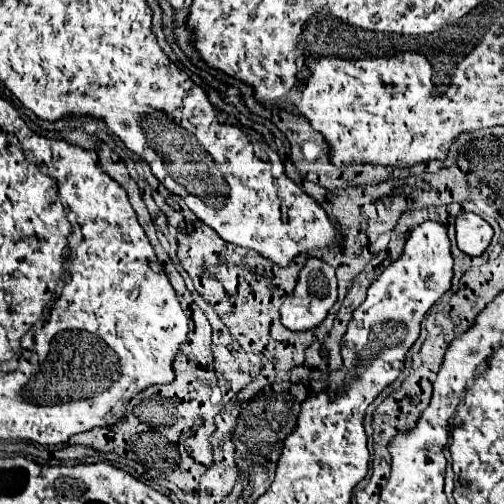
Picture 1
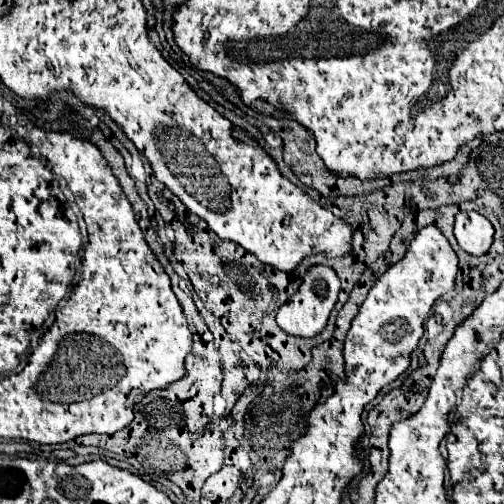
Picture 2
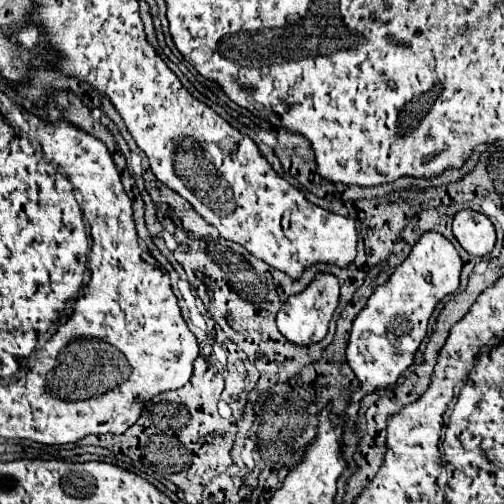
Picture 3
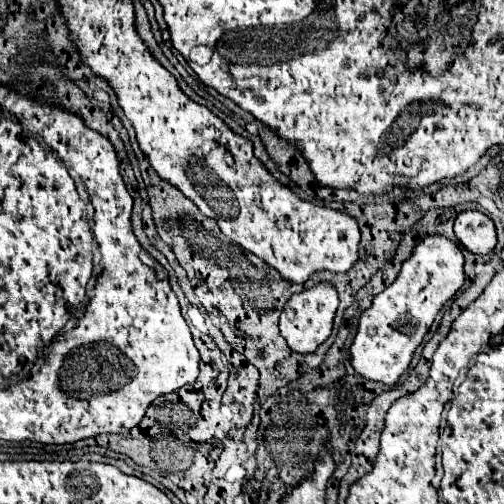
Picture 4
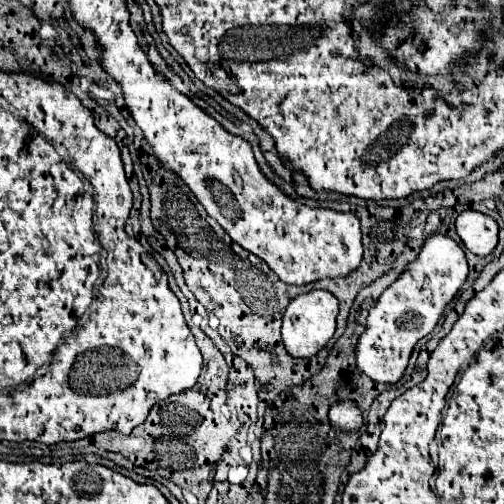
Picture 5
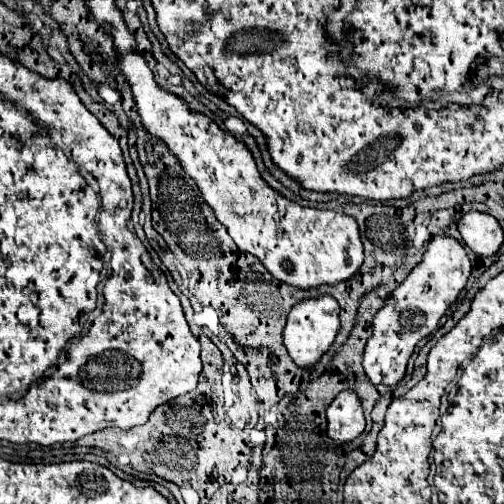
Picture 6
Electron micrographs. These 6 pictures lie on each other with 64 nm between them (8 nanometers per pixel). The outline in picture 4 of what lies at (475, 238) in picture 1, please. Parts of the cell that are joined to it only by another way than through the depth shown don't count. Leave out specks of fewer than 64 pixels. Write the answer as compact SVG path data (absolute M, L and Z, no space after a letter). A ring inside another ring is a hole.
M460 212L454 220L454 234L472 254L490 254L496 246L494 222L482 212Z

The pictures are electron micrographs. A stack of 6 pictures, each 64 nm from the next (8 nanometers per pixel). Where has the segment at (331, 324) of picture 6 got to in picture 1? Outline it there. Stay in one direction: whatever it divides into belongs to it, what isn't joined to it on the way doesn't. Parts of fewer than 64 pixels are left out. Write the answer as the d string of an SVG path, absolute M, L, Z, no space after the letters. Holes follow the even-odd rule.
M310 256L304 262L304 268L300 270L298 276L298 284L294 288L294 292L284 300L282 308L280 308L280 316L282 316L282 324L290 330L310 330L316 328L328 314L328 310L336 304L336 276L334 276L334 268L330 264L324 264L320 258Z

